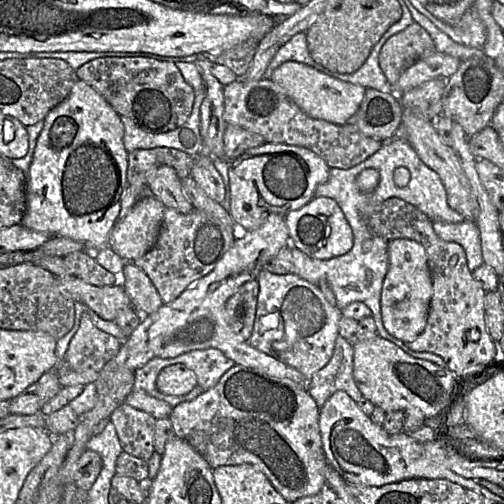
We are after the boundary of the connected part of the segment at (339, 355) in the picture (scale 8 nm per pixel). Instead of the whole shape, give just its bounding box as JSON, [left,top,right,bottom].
[306,335,363,409]

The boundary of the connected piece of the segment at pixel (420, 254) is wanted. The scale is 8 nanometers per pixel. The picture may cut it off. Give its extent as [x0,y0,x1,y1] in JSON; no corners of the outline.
[380,239,432,343]

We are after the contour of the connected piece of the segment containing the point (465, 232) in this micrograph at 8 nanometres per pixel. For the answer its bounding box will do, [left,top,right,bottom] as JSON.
[433,219,483,272]

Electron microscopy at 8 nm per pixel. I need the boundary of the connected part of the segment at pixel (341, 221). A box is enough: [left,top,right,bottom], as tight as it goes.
[285,197,353,259]

